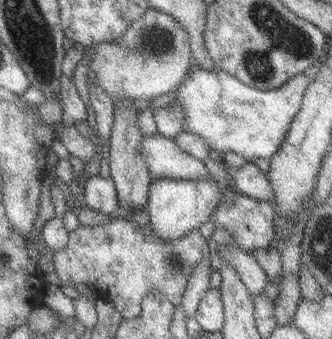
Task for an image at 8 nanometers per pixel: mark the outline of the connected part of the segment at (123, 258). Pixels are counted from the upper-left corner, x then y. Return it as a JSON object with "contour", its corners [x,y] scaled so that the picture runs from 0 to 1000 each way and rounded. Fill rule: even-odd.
{"contour":[[[367,634],[307,667],[232,661],[232,670],[208,687],[199,729],[163,740],[154,826],[181,847],[256,838],[277,870],[343,903],[373,941],[410,938],[425,920],[428,882],[464,858],[506,879],[524,906],[542,903],[584,788],[633,773],[627,705],[596,676],[530,708],[494,708]]]}

